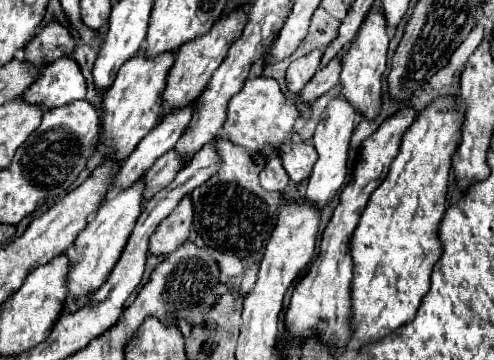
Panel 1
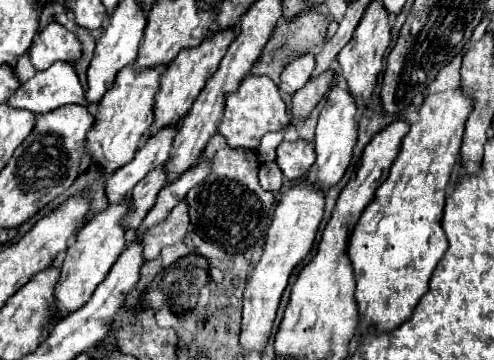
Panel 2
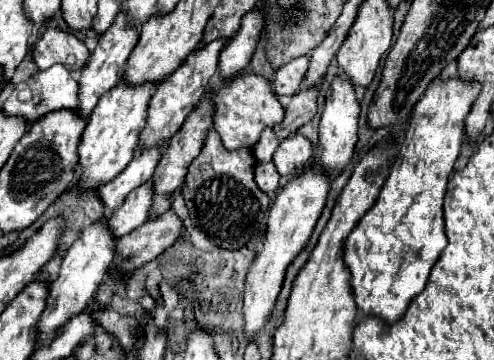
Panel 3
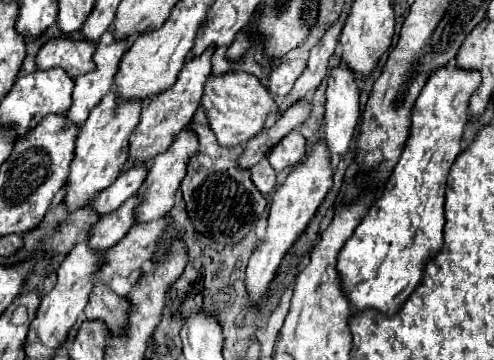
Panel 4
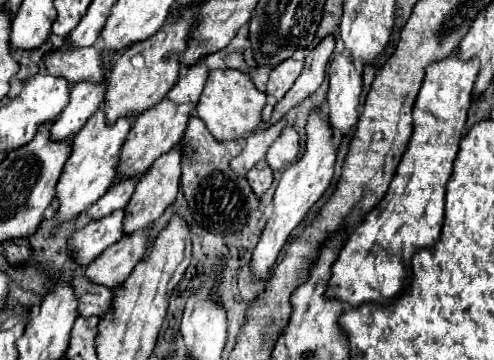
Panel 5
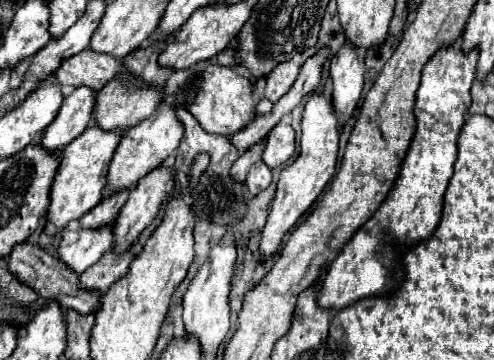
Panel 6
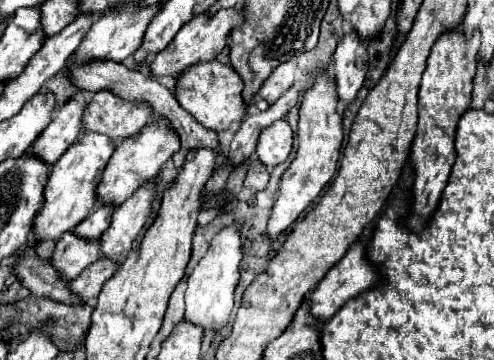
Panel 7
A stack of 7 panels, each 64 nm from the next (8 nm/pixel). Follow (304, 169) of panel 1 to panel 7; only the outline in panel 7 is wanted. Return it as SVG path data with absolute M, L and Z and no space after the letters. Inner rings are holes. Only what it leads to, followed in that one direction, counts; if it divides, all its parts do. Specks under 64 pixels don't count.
M278 120L266 130L262 130L256 154L262 160L262 164L266 164L268 168L274 168L290 156L292 140L294 140L294 134L290 124L286 120Z

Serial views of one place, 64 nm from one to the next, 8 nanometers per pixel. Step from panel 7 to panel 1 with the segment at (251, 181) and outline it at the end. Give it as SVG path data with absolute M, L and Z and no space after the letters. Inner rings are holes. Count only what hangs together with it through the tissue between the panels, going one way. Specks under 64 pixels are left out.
M274 156L268 160L268 164L264 166L264 170L260 172L260 184L264 190L270 190L270 192L276 192L276 190L284 190L288 186L288 174L284 172L284 166L282 166L282 160L280 156Z

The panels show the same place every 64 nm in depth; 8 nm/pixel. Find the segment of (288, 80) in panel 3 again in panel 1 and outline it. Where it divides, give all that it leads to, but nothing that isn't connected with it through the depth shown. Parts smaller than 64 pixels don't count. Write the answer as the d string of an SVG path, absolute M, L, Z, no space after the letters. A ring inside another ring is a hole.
M312 50L310 54L306 54L290 64L290 68L286 70L286 82L292 92L300 92L312 80L316 70L320 68L322 54L324 54L322 50Z

